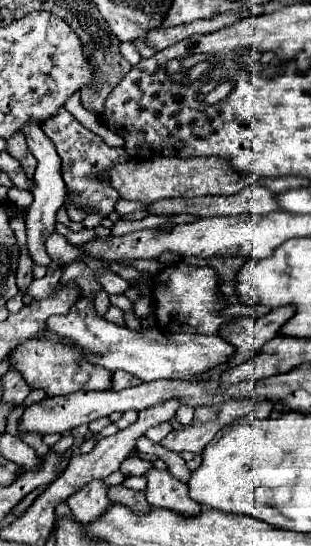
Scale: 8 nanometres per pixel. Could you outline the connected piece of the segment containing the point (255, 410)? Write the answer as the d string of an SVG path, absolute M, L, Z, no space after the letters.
M229 399L229 401L217 403L217 405L201 405L201 407L195 409L195 419L193 419L191 425L187 425L181 431L171 431L161 443L163 443L163 447L173 449L177 453L181 453L181 451L201 453L205 449L205 445L215 437L215 433L221 431L223 427L227 427L229 423L237 421L239 417L247 417L247 415L253 415L257 419L267 419L271 409L273 409L273 403L269 403L269 401L253 401L253 399Z

